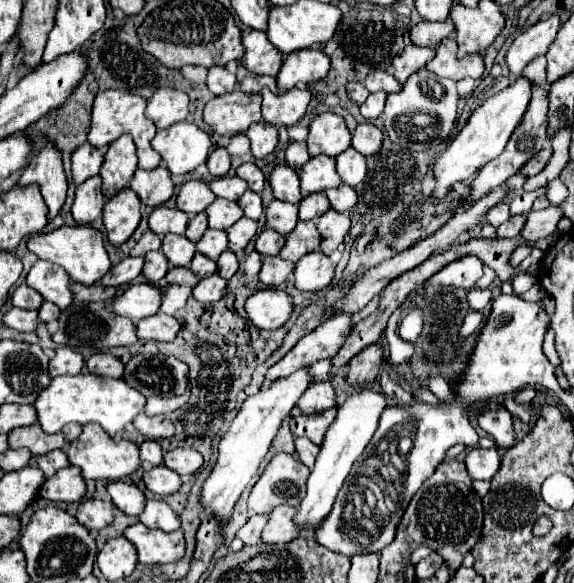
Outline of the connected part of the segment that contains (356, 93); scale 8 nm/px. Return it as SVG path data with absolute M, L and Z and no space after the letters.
M350 81L350 83L346 85L346 91L348 91L348 97L350 97L352 101L356 101L356 103L364 103L364 99L370 95L368 89L366 89L362 83L358 83L358 81Z

